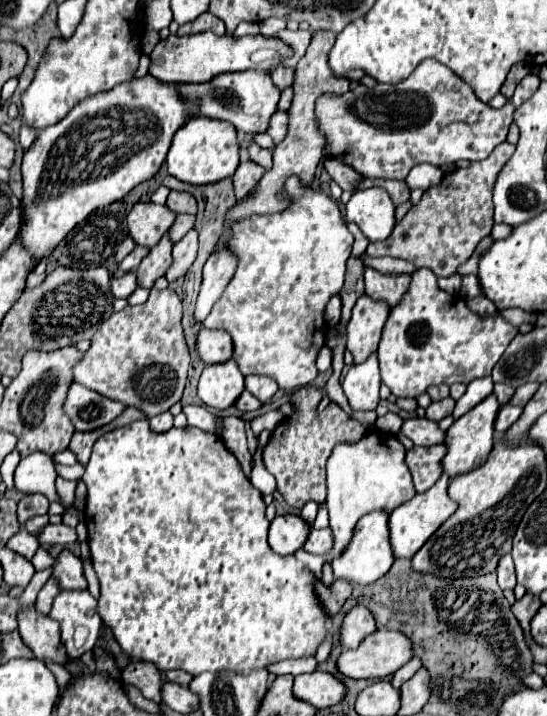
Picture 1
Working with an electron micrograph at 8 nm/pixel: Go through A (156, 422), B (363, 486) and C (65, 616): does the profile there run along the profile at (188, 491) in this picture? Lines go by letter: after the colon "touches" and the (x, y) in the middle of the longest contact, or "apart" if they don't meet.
A: touches (157, 431)
B: touches (304, 565)
C: touches (99, 614)

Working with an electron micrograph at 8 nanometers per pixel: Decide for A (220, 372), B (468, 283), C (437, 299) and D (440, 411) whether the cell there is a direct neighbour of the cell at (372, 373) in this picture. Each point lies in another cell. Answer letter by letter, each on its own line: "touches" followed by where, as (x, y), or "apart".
A: apart
B: apart
C: touches (378, 367)
D: apart

